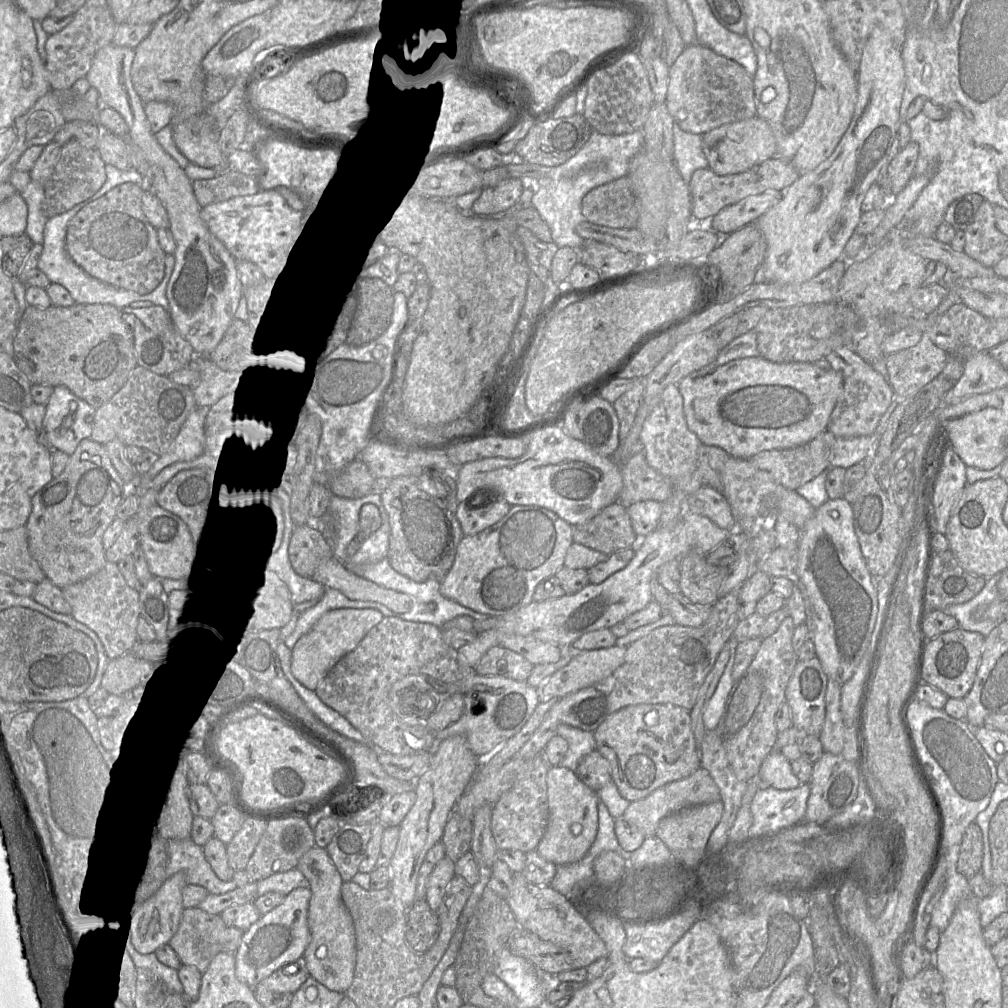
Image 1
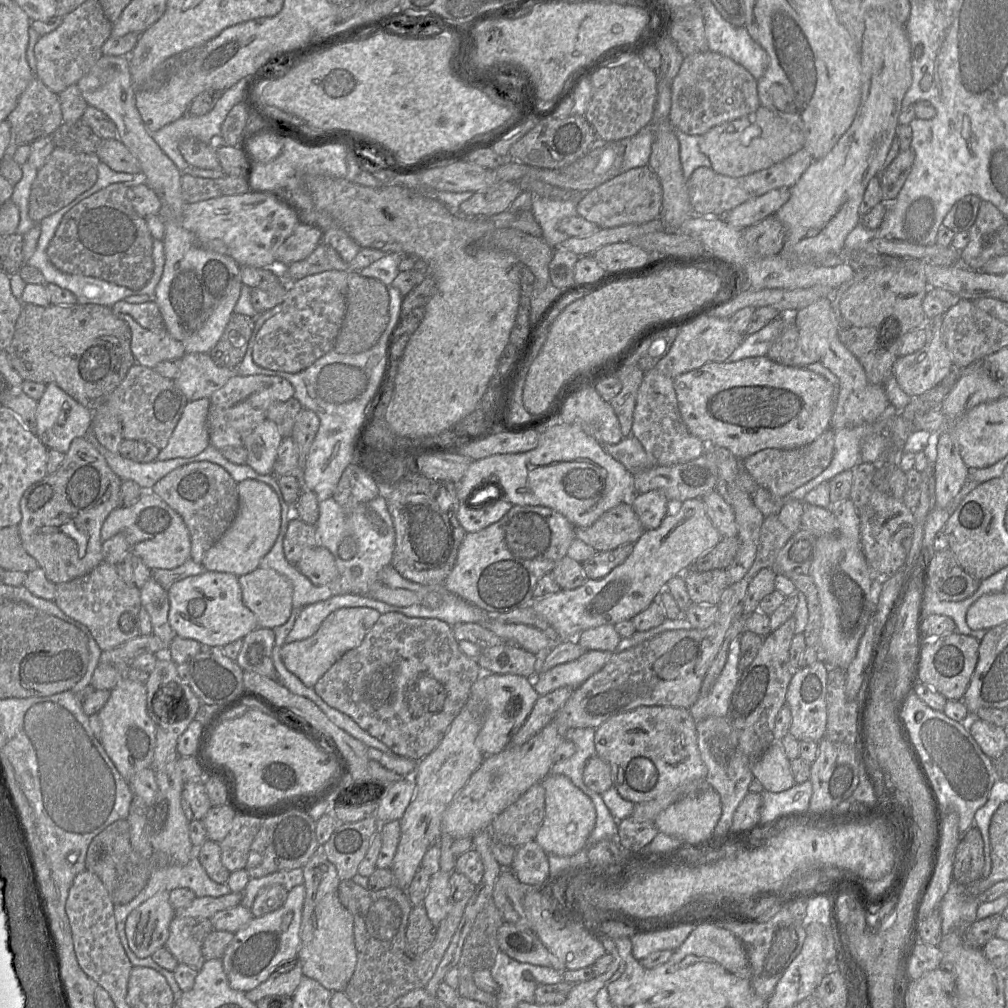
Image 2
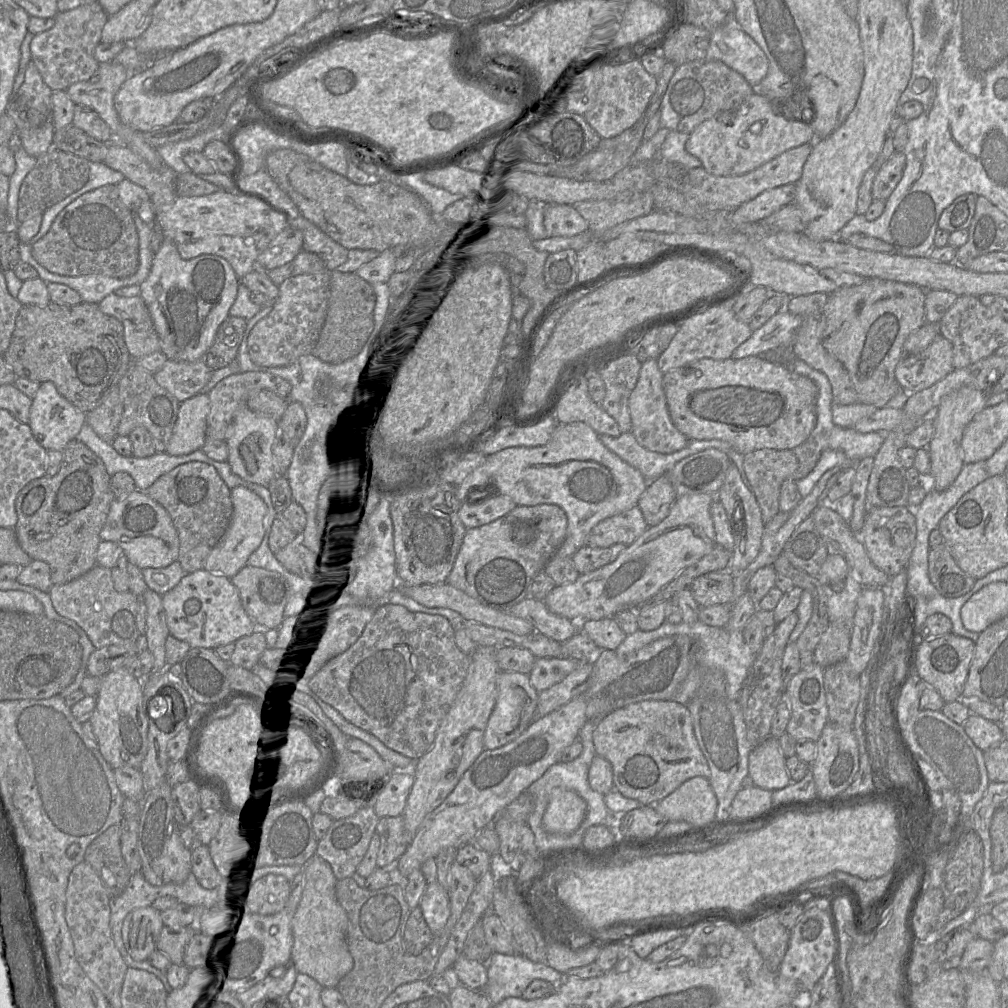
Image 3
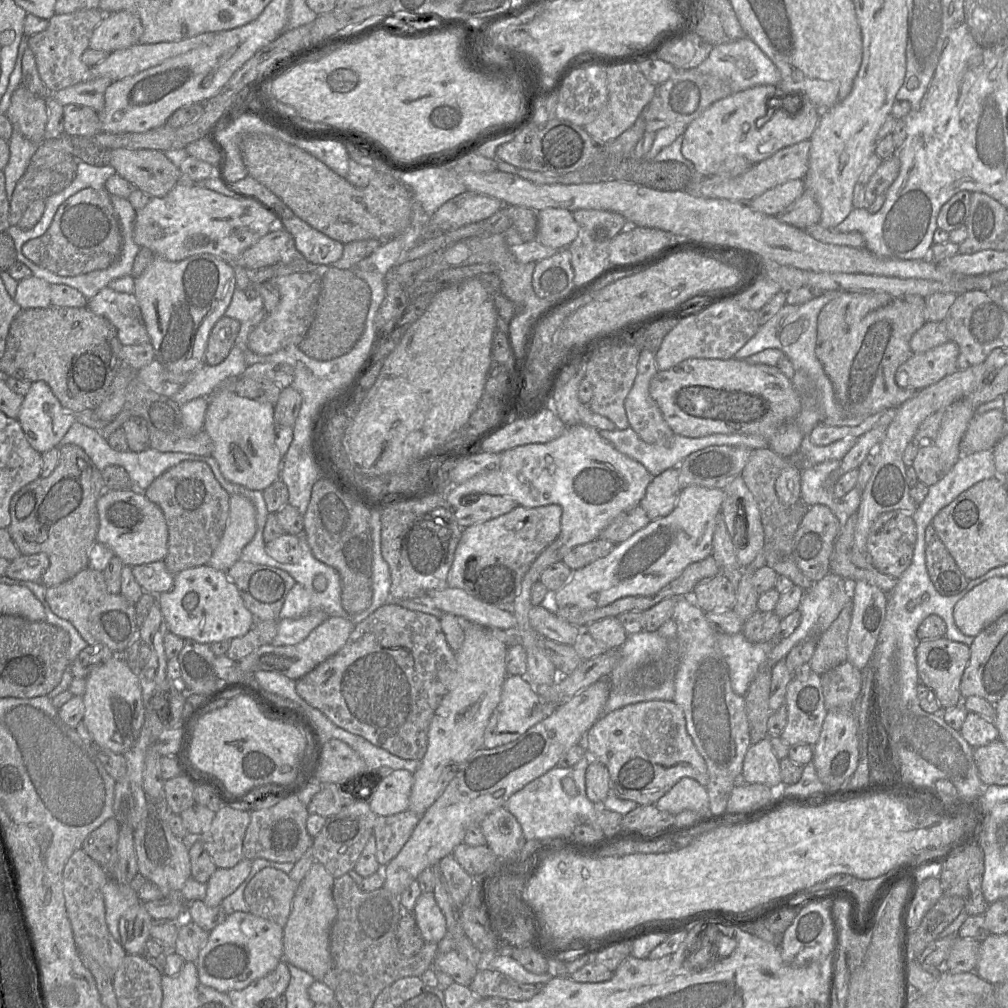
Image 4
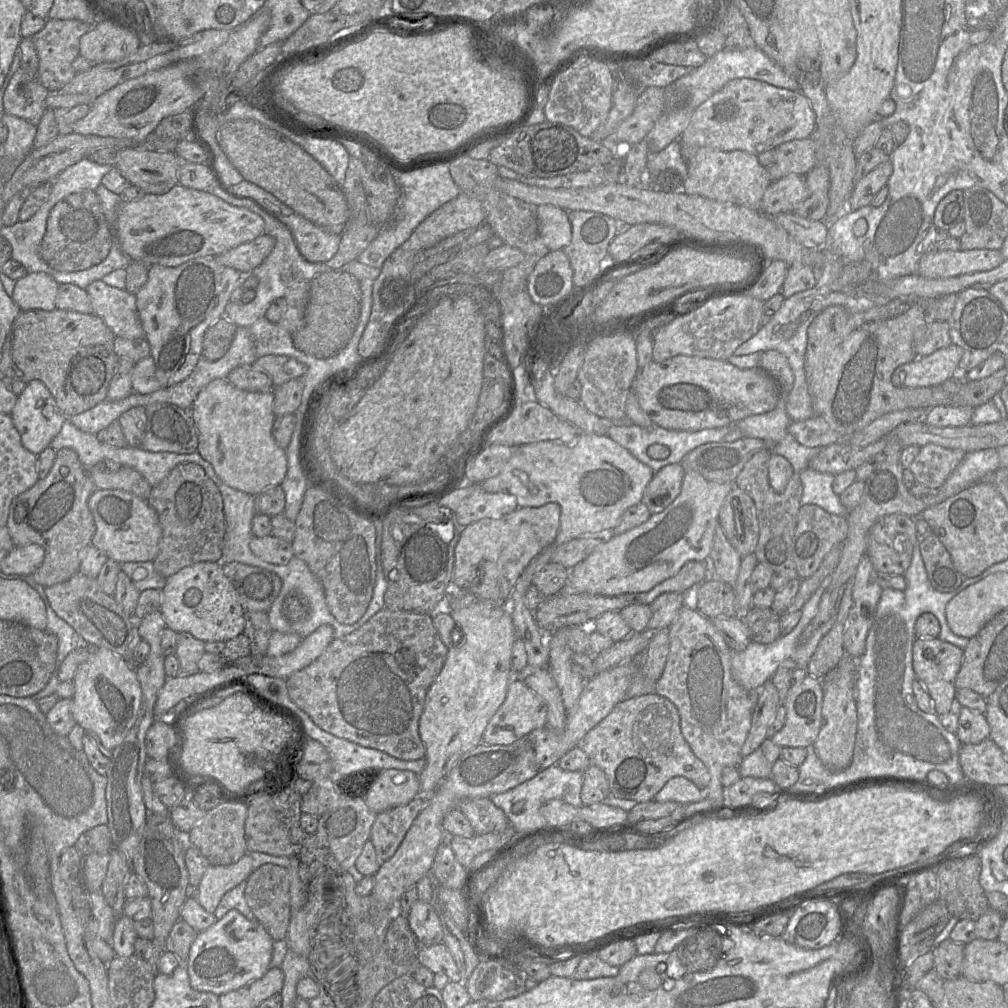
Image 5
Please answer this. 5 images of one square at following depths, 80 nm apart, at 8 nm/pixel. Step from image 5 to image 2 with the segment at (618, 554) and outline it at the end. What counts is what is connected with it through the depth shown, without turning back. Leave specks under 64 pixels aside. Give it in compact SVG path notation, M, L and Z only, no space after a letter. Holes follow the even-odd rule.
M702 498L688 499L677 504L676 508L667 514L658 528L645 530L633 544L633 550L626 560L613 568L605 577L586 579L581 586L574 589L561 589L556 593L537 599L533 597L531 606L549 624L558 640L576 639L582 631L589 628L606 624L615 625L620 621L631 620L658 599L671 578L683 574L697 559L714 548L722 539L707 515Z

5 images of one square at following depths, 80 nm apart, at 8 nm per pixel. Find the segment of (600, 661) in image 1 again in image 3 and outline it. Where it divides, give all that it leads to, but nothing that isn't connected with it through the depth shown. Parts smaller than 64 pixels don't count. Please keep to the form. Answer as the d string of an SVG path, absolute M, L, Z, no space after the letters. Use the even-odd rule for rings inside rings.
M538 657L528 676L532 686L541 692L562 681L578 667L580 662L580 660L565 657Z

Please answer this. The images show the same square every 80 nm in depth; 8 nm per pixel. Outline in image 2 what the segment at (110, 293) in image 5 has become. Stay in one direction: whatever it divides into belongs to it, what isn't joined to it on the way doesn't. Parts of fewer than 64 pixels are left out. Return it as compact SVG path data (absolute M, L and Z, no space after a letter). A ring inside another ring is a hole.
M119 301L111 306L111 310L117 317L124 320L131 330L131 352L136 364L154 368L160 362L177 361L186 355L183 344L175 340L167 331L155 302L129 303Z

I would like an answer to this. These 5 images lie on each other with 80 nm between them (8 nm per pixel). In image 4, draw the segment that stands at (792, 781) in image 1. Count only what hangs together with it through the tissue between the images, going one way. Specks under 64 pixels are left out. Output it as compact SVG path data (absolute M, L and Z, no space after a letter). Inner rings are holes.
M769 737L751 744L744 757L742 774L750 784L759 783L768 787L784 784L781 780L780 760L773 752Z

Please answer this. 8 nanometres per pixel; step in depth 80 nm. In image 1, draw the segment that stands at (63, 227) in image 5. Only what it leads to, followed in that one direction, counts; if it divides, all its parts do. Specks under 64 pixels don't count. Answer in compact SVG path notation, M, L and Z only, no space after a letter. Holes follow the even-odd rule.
M123 183L89 202L71 219L66 233L66 250L71 259L90 276L118 288L148 294L165 275L166 253L154 228L142 211L144 189Z

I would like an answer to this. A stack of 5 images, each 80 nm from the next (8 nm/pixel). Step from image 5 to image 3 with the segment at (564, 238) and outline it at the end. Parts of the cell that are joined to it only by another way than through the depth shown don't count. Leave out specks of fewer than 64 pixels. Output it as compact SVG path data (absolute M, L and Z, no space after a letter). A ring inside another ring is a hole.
M547 205L543 222L550 237L572 237L588 231L588 222L572 205Z

